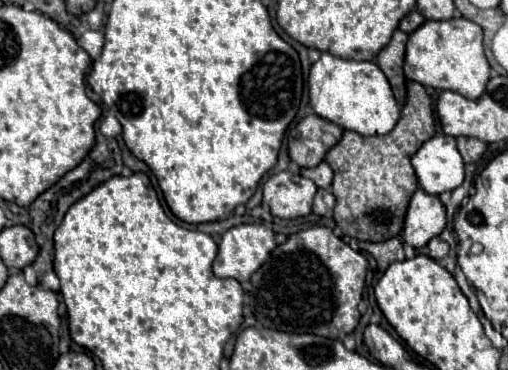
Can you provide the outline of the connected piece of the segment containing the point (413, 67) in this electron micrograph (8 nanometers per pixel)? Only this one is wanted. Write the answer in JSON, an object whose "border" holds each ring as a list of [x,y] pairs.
{"border":[[[450,18],[444,22],[426,20],[418,30],[408,36],[404,56],[404,76],[432,86],[436,90],[452,90],[470,100],[476,100],[486,90],[490,66],[482,48],[482,28],[466,18]]]}

